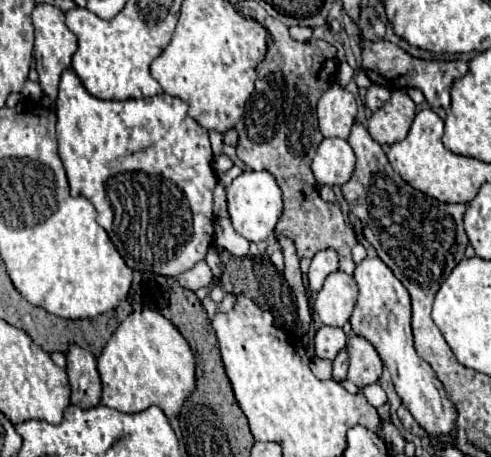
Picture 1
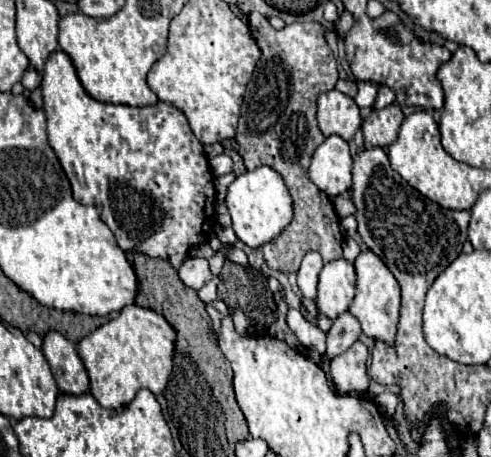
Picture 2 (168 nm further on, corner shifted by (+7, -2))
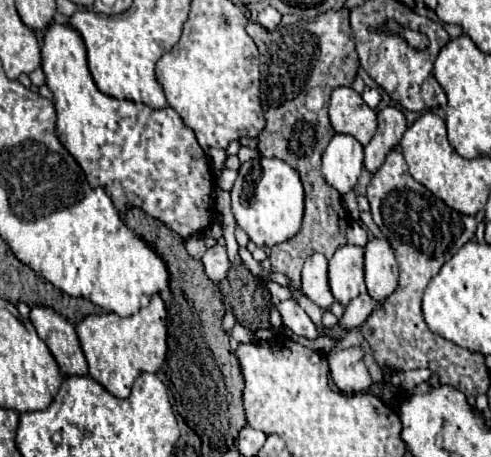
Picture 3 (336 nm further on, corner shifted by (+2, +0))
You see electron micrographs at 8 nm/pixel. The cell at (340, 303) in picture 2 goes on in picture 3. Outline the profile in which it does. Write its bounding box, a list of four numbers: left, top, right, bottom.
[330,245,366,305]

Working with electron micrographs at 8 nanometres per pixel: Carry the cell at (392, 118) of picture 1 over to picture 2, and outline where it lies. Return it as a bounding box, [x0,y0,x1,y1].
[361,105,405,147]

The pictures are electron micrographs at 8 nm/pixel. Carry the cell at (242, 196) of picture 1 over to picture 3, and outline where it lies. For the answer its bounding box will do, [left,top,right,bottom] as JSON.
[230,157,304,247]

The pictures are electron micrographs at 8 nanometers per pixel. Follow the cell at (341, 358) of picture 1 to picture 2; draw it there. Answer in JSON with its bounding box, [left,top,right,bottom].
[327,311,361,359]

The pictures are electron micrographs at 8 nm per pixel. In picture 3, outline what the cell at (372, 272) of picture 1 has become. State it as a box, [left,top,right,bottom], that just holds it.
[366,239,398,303]

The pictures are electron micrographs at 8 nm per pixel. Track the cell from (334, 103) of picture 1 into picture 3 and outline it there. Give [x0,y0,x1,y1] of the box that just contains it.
[330,87,376,145]

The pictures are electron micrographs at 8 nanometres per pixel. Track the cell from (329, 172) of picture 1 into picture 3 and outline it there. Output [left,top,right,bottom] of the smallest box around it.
[322,135,364,195]

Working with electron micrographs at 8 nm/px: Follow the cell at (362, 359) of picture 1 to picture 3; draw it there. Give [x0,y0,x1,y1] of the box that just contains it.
[328,347,372,393]

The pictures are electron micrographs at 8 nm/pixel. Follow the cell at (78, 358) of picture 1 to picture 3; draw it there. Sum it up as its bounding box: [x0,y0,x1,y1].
[30,305,88,375]

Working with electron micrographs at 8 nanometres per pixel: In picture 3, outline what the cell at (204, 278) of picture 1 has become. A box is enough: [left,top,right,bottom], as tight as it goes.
[202,245,230,283]

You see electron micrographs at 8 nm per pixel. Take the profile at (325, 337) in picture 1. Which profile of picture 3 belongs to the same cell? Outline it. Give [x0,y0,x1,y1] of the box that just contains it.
[274,299,320,339]

